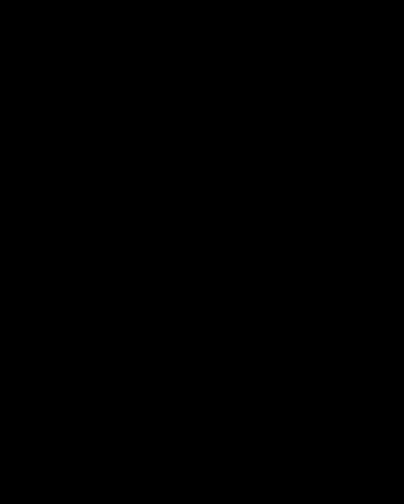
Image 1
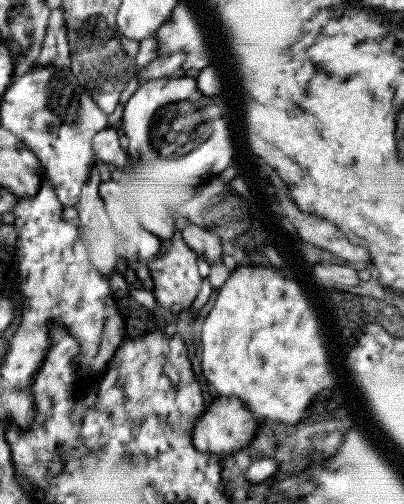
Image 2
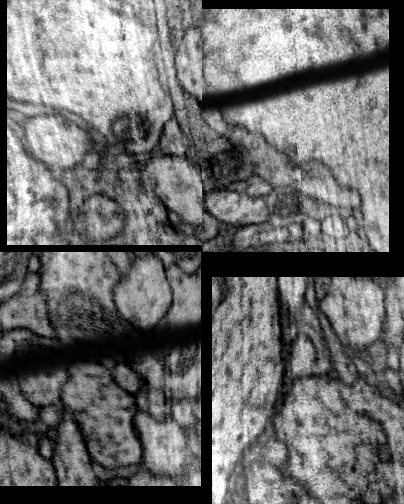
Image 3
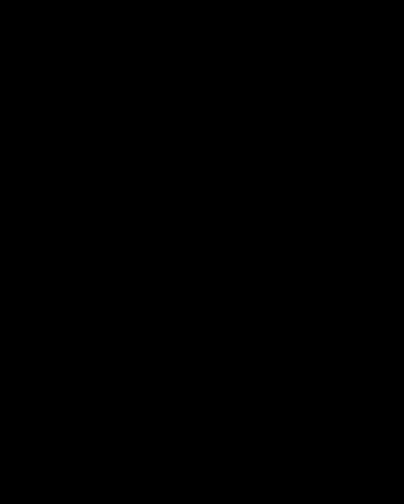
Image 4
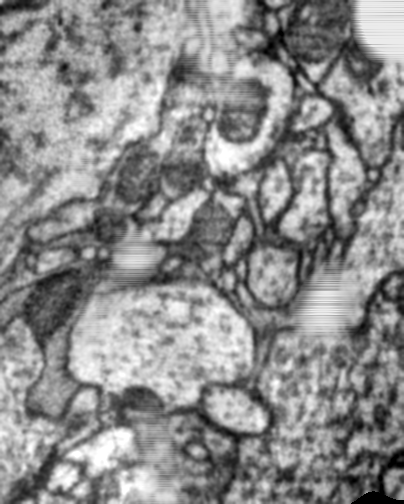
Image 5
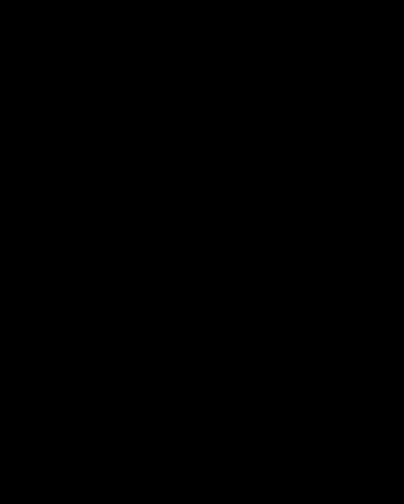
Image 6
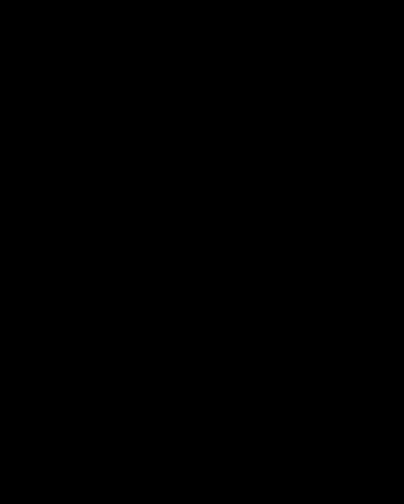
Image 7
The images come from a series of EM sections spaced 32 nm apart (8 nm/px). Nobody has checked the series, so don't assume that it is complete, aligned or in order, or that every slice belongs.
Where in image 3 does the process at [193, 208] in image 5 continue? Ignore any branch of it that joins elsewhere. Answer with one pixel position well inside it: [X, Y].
[230, 208]

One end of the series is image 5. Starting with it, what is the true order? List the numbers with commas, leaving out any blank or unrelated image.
5, 2, 3

